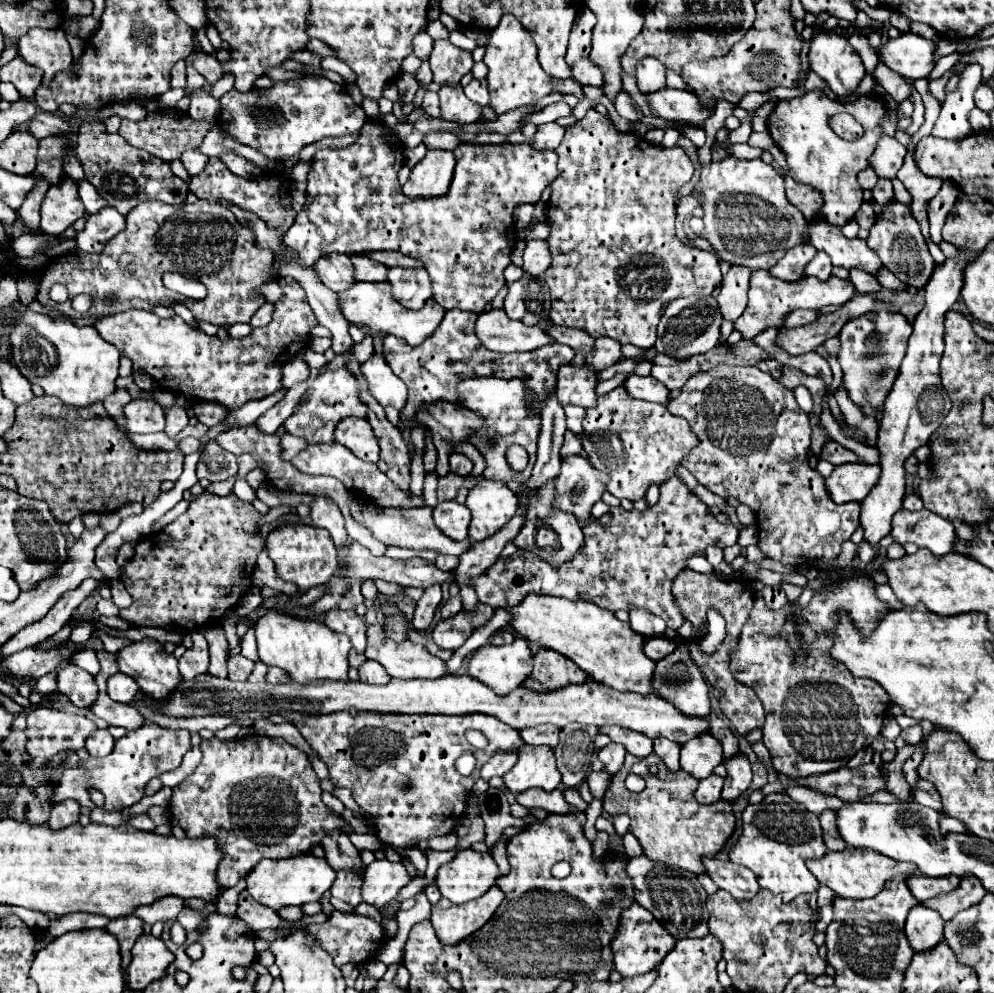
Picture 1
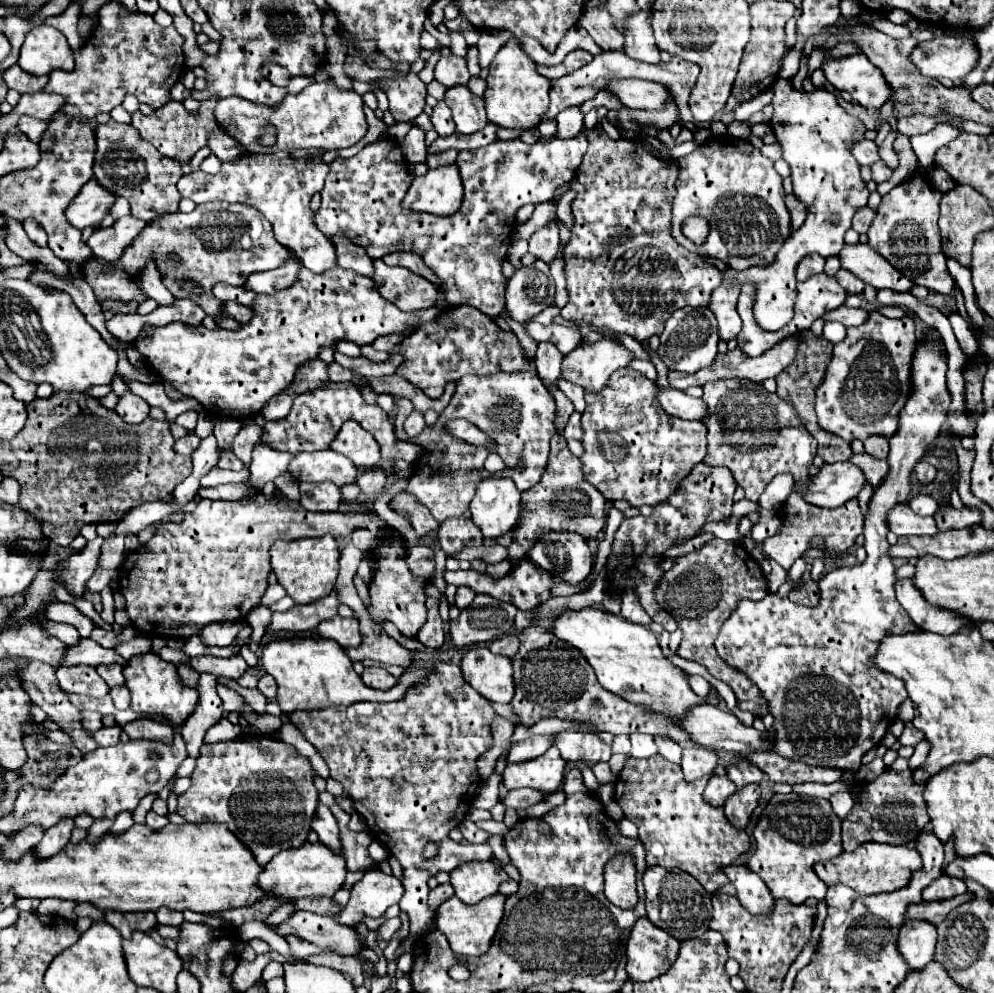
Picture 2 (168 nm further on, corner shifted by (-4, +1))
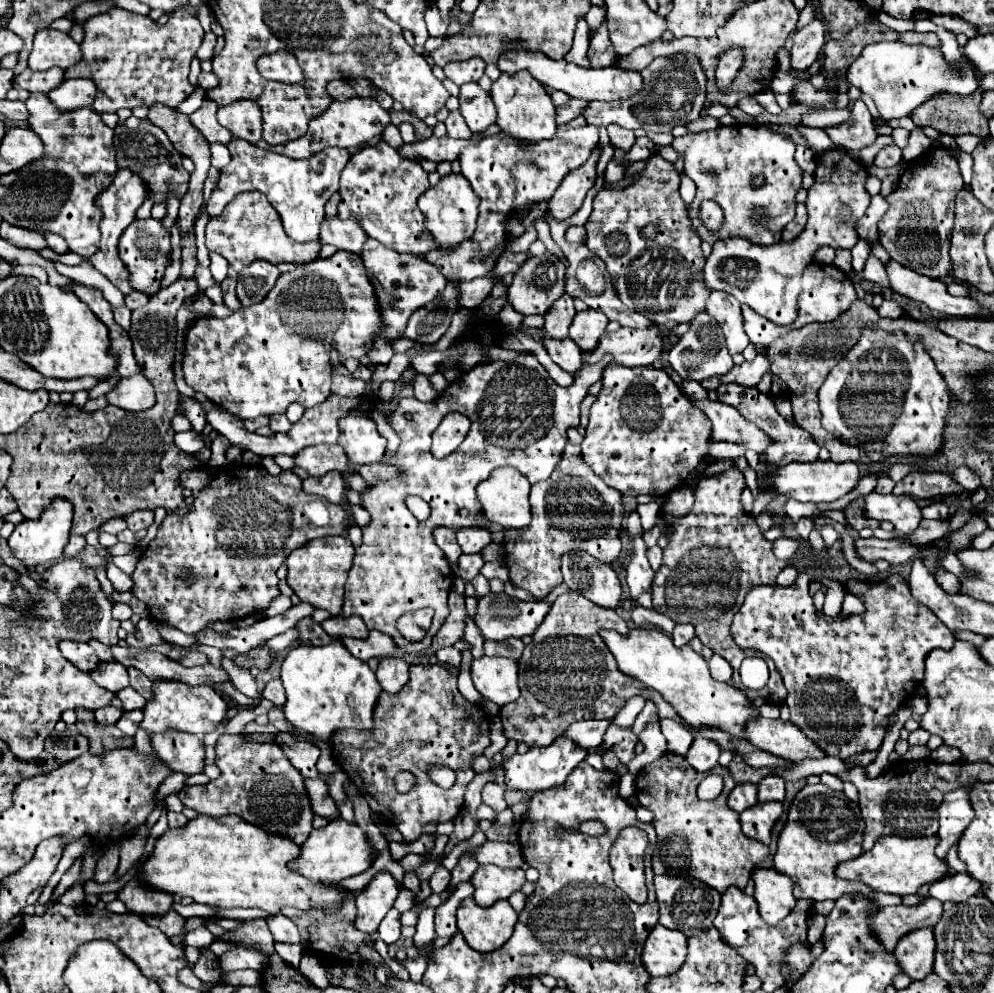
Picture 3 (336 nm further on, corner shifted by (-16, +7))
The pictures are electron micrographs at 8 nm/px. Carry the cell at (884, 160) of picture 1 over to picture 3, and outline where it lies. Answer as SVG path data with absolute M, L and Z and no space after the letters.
M856 100L852 118L840 126L826 128L826 134L832 138L836 148L844 150L862 150L876 140L876 128L872 124L872 114L862 100Z

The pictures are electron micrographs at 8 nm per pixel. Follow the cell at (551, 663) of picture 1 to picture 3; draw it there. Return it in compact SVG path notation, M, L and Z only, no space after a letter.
M568 590L566 594L556 598L550 612L532 634L532 642L526 644L524 654L518 660L522 696L520 700L506 704L500 710L506 738L524 742L528 746L548 746L556 740L556 736L560 736L560 732L564 732L568 724L572 724L572 720L614 720L614 716L632 696L642 696L656 704L660 720L670 718L680 722L692 736L702 736L718 742L722 750L730 750L748 766L770 770L794 766L794 762L762 752L760 748L748 744L748 740L736 740L720 728L692 728L688 722L680 720L680 716L676 716L676 710L660 696L660 692L648 690L644 688L644 684L636 684L636 680L628 680L628 676L618 672L614 656L598 636L600 628L612 628L620 634L628 632L628 624L614 610L596 606L580 592Z

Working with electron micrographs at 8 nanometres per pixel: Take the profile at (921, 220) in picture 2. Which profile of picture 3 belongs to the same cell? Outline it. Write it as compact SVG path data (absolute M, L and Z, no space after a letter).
M928 150L930 154L920 158L900 176L896 190L886 198L890 208L882 216L880 244L886 248L892 260L898 260L906 268L920 272L928 278L948 280L952 278L952 260L948 254L948 236L952 232L954 198L964 186L956 158L948 150Z

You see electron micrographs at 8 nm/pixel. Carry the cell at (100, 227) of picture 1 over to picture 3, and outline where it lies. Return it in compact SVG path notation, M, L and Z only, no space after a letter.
M152 217L146 218L146 220L134 220L120 236L118 252L120 252L122 262L130 270L130 284L138 292L144 292L148 296L156 294L156 290L160 288L160 278L164 276L164 268L170 262L170 236L166 234L162 222L158 222Z

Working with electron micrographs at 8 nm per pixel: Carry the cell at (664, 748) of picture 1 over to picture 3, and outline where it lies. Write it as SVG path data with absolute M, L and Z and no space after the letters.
M660 720L660 726L662 726L662 732L664 732L666 740L668 740L668 750L674 752L674 754L684 756L688 752L688 748L690 748L692 740L694 740L690 736L690 732L682 724L678 724L674 720Z

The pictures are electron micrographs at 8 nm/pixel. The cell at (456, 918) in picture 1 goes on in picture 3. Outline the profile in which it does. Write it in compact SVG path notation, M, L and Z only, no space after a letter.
M472 896L464 898L458 906L458 930L468 946L478 952L492 952L500 948L516 926L518 912L508 900L498 900L492 906L478 906Z

